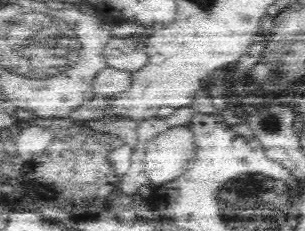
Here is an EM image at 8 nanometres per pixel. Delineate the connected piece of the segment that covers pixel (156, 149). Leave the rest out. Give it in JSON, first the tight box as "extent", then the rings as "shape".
{"extent":[144,127,191,188],"shape":[[[174,127],[154,137],[144,159],[144,175],[149,186],[155,188],[179,177],[191,155],[191,133],[185,127]]]}

